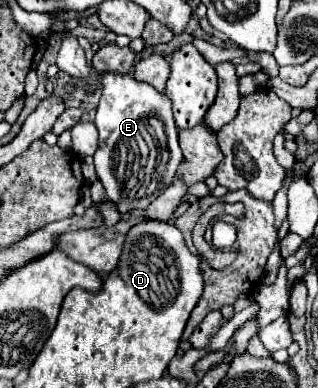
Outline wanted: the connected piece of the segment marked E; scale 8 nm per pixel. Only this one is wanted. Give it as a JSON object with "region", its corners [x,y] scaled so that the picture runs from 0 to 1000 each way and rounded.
{"region":[[[201,95],[182,131],[182,173],[220,198],[277,204],[289,188],[321,229],[302,286],[302,327],[314,374],[296,394],[302,446],[333,487],[340,513],[377,549],[459,539],[541,466],[572,415],[560,374],[560,327],[541,302],[541,271],[522,240],[497,240],[478,219],[434,209],[409,188],[308,188],[277,173],[270,137],[239,101]]]}

